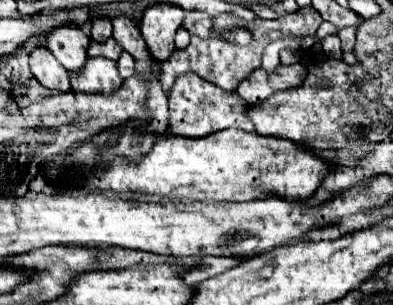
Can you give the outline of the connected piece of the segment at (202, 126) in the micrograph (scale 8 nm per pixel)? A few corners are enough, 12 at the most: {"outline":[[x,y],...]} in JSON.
{"outline":[[195,73],[169,91],[167,135],[253,129],[251,105]]}

